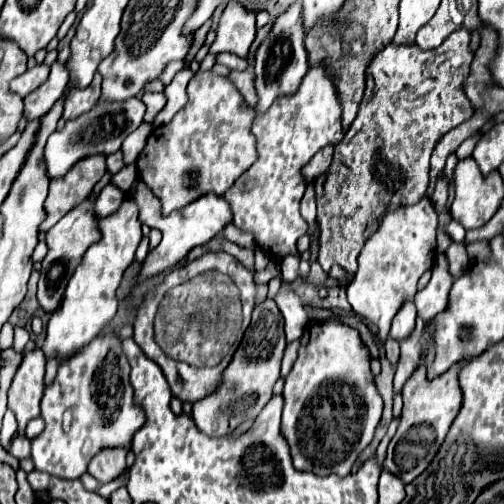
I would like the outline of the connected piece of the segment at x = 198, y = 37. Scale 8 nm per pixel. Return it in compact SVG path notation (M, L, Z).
M208 21L208 23L204 23L204 25L202 25L202 27L200 27L200 29L198 29L198 31L196 32L195 37L194 37L194 42L184 59L185 63L187 61L191 61L194 59L196 53L204 44L204 41L206 38L206 33L208 33L208 29L210 29L210 21Z

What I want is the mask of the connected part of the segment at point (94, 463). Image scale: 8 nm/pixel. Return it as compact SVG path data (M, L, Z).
M124 447L100 449L96 453L96 457L92 457L92 461L88 465L88 473L92 477L96 477L100 483L112 481L124 469L126 469L126 449Z

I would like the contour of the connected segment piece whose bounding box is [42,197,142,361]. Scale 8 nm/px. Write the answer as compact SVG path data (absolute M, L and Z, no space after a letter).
M126 197L122 207L116 213L100 219L98 225L102 231L102 239L90 245L84 253L82 263L76 267L72 279L68 281L66 293L58 309L50 315L50 321L46 325L46 339L42 343L46 359L70 359L74 353L84 349L94 337L98 337L100 331L116 315L116 289L120 285L124 269L132 263L136 247L142 239L142 223L138 219L136 203L130 197Z

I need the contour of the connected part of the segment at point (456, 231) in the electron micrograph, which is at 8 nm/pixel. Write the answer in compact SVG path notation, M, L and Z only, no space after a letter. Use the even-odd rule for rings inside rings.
M450 221L448 225L446 225L446 233L454 239L454 241L464 241L465 235L466 235L466 229L458 223L458 221Z

